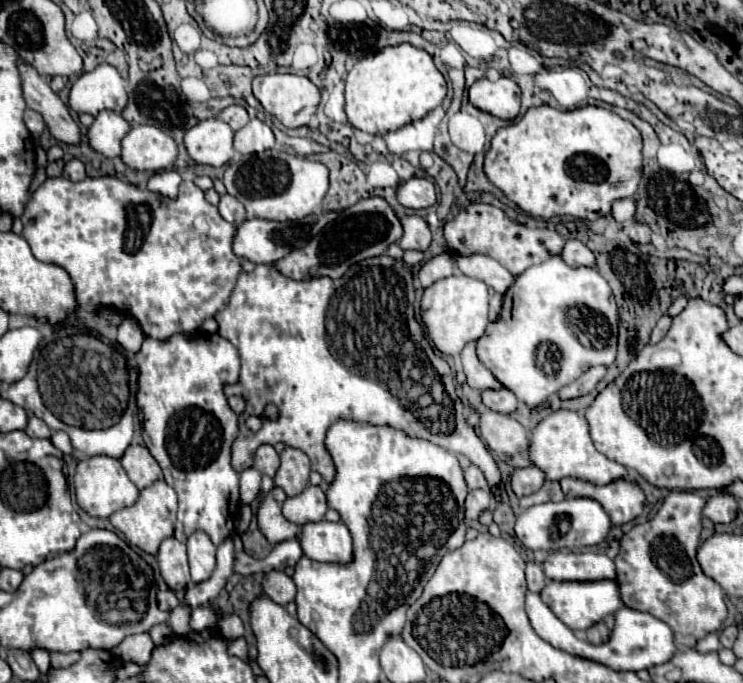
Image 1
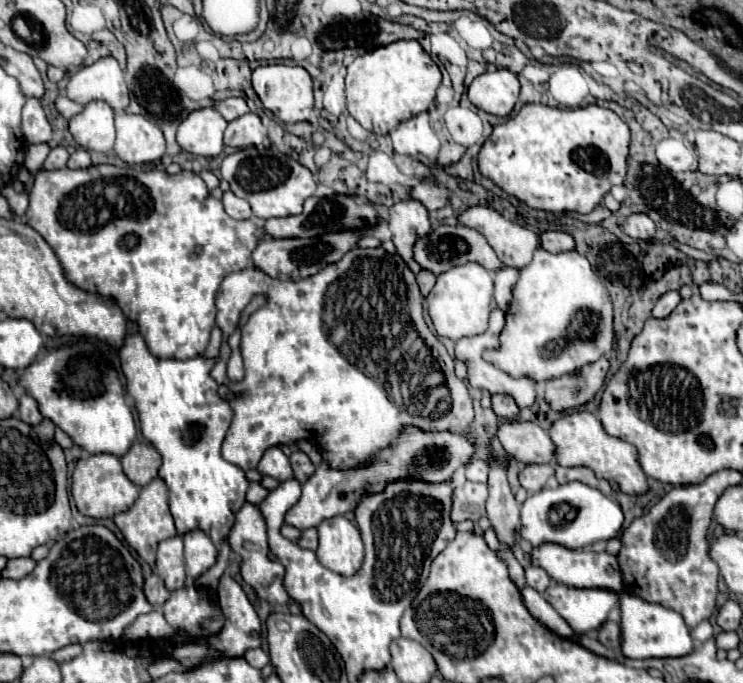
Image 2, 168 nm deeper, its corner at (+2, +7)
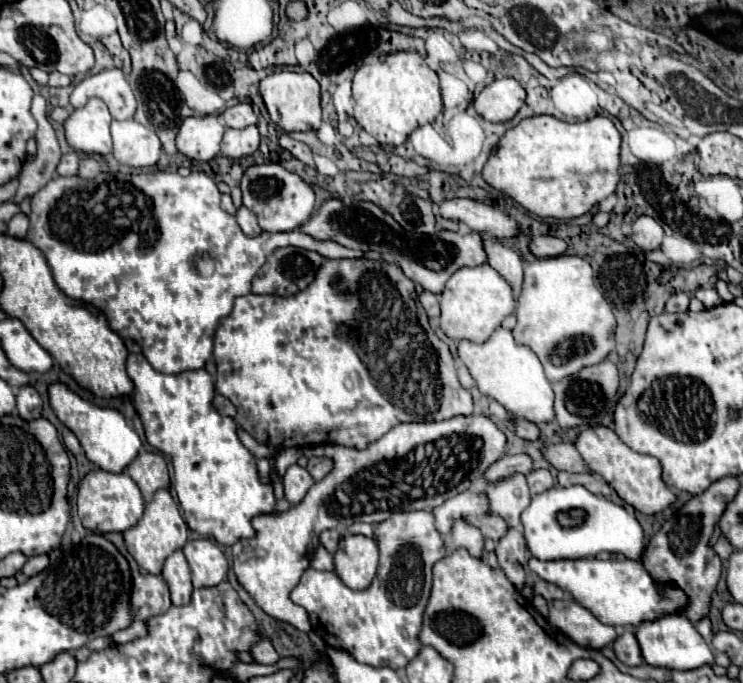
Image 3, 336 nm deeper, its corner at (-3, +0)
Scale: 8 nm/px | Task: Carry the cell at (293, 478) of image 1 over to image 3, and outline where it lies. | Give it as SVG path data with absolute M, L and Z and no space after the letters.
M312 457L312 459L308 459L306 469L308 469L308 473L312 475L314 481L320 481L332 469L332 461L326 459L326 457Z

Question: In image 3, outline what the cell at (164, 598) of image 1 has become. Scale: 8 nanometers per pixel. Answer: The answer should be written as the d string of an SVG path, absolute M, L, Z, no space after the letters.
M138 575L132 585L132 613L136 619L148 619L166 613L170 607L168 585L162 575Z

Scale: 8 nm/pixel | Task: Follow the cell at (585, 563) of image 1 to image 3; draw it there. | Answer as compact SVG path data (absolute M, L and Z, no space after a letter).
M532 557L528 567L544 581L558 585L560 589L572 593L580 605L592 609L600 621L608 625L638 625L640 621L660 617L660 613L680 613L686 605L684 591L672 585L660 585L644 573L640 561L600 561L600 559L558 559L558 561L540 561Z

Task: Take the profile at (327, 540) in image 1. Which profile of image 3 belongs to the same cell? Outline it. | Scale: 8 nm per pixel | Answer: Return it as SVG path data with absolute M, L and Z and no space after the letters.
M344 535L334 553L336 575L350 589L366 589L378 567L378 547L372 537Z

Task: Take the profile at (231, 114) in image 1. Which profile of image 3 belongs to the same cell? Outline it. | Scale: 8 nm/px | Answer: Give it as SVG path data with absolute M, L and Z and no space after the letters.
M238 103L230 109L226 109L220 117L226 127L234 127L234 129L244 129L244 127L256 123L256 115L248 103Z

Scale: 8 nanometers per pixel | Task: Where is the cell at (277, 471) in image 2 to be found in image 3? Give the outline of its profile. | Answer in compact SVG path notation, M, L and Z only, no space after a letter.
M290 465L286 469L286 475L284 475L284 493L286 493L286 499L292 503L292 505L298 505L306 491L312 487L312 477L308 475L308 471L300 465Z

